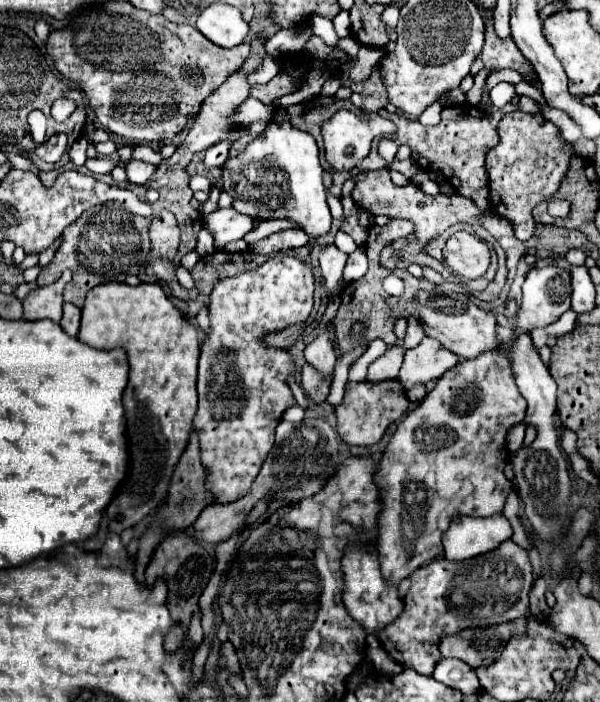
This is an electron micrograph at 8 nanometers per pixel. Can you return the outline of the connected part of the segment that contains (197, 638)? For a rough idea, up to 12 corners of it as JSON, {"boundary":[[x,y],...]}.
{"boundary":[[200,616],[190,620],[190,638],[194,646],[202,642]]}

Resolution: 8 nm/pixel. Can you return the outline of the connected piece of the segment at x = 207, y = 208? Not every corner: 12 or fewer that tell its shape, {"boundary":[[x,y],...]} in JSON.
{"boundary":[[215,186],[208,200],[199,207],[203,215],[211,214],[219,208],[221,191]]}

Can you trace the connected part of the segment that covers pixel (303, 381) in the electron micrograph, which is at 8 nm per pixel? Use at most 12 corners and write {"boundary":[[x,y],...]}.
{"boundary":[[310,364],[300,370],[300,386],[308,400],[322,404],[330,380]]}

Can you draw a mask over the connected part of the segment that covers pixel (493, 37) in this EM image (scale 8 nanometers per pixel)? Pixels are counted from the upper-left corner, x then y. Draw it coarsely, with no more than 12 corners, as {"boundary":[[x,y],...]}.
{"boundary":[[480,8],[486,68],[514,68],[524,80],[536,80],[530,62],[512,38],[498,38],[492,10]]}

